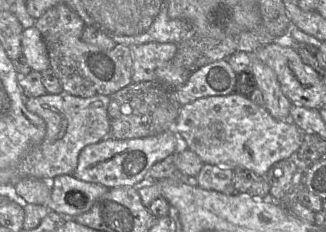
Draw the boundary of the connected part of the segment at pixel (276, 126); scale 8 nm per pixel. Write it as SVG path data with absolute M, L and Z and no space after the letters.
M235 92L226 96L200 98L181 106L173 130L182 138L187 148L196 153L204 164L232 170L245 168L262 177L265 177L275 163L289 159L298 151L304 134L291 120L278 121L264 106L256 105L250 98Z

